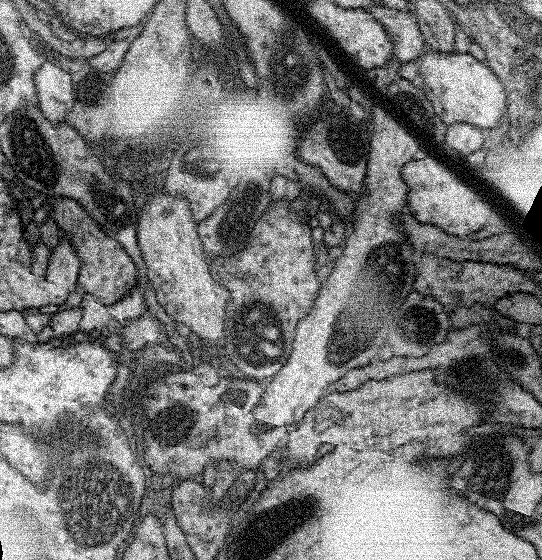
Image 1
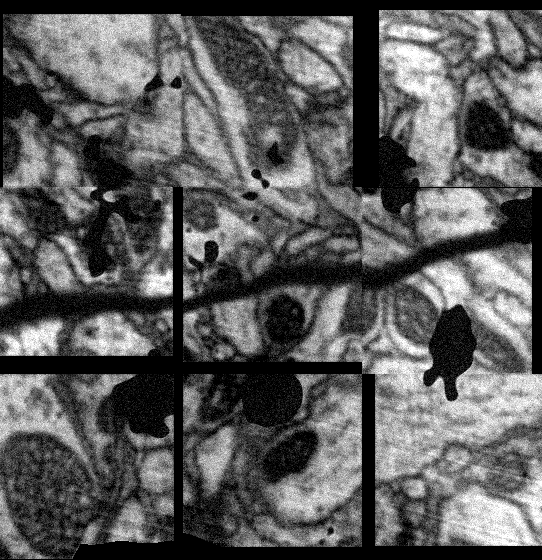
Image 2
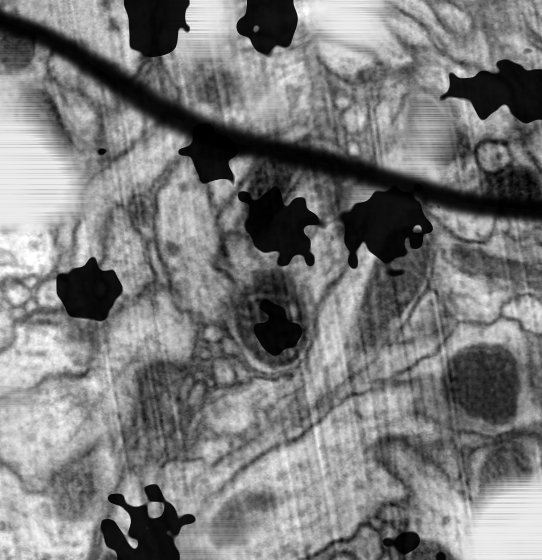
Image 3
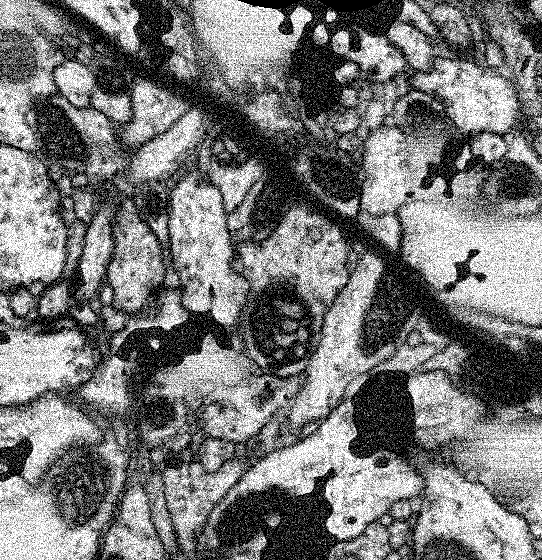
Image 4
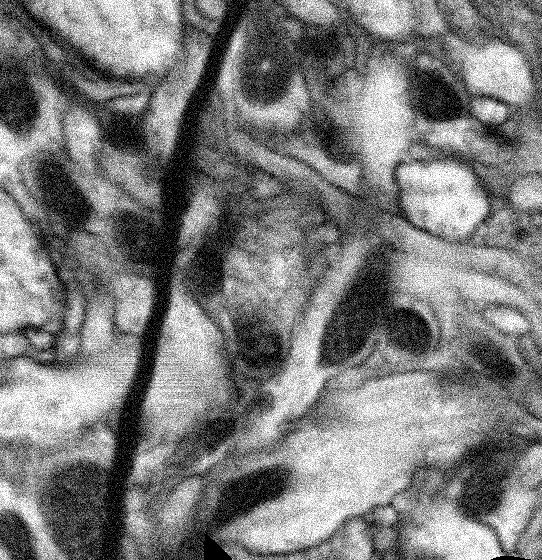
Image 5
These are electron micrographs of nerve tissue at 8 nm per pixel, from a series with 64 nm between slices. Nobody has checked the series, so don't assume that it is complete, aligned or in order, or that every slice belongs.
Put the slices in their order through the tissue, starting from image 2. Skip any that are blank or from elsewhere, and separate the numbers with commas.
2, 5, 1, 4, 3

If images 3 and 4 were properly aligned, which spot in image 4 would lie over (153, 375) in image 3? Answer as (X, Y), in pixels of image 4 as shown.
(158, 378)

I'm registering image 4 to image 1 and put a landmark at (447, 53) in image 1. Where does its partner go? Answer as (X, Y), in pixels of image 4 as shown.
(467, 65)

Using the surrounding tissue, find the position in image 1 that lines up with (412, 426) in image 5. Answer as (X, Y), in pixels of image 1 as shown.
(415, 424)

